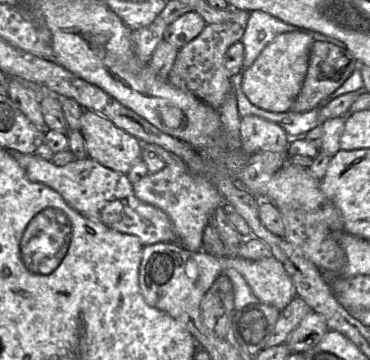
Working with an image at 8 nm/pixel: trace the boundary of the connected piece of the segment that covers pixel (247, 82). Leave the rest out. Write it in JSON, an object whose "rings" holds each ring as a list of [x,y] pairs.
{"rings":[[[301,32],[279,34],[244,73],[242,89],[248,100],[253,105],[270,112],[289,111],[305,79],[314,42],[311,36]]]}

